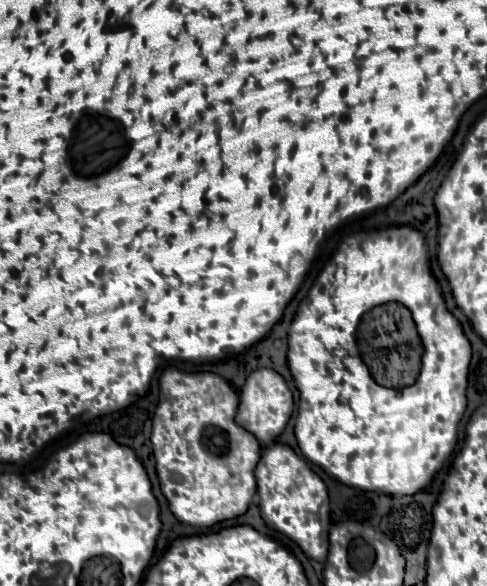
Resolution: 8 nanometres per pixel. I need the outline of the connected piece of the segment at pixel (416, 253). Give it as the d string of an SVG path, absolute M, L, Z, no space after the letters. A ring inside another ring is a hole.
M388 227L388 229L380 229L380 231L370 231L370 233L352 233L346 236L339 245L330 261L324 267L324 271L319 274L316 283L312 285L312 289L308 291L306 299L300 303L296 317L290 325L290 333L288 333L288 367L292 371L294 383L300 391L300 419L296 417L296 439L298 445L304 453L306 459L310 459L312 463L316 463L318 467L322 467L328 475L336 477L340 483L362 489L362 491L382 491L384 495L416 495L420 493L436 475L436 471L444 465L444 461L452 455L456 441L458 441L458 423L466 411L466 385L468 385L468 365L470 365L470 343L460 327L460 323L456 321L456 317L446 309L446 303L442 299L440 287L436 283L436 279L430 273L428 267L428 253L426 253L426 245L424 245L424 235L418 229L412 227ZM384 303L402 303L406 305L416 321L419 335L424 346L424 354L422 356L422 369L416 382L400 390L382 387L373 380L368 367L360 358L360 353L356 353L356 327L360 317L370 311L372 307L384 305Z

